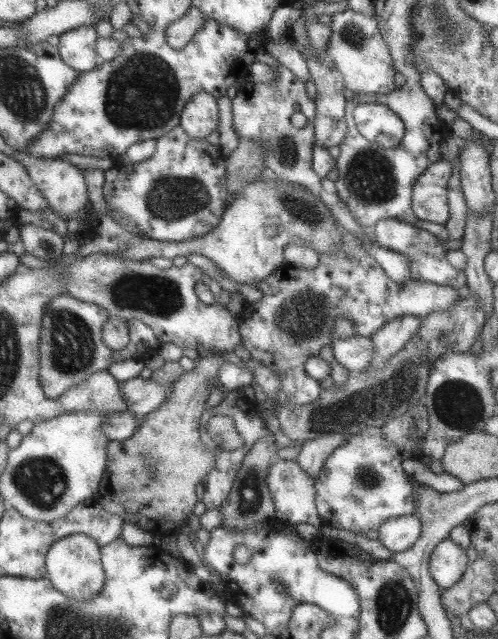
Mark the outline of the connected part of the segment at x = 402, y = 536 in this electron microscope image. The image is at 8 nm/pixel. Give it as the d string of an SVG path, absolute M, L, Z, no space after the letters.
M417 511L410 515L388 518L377 529L377 540L390 552L402 552L412 547L420 535Z

